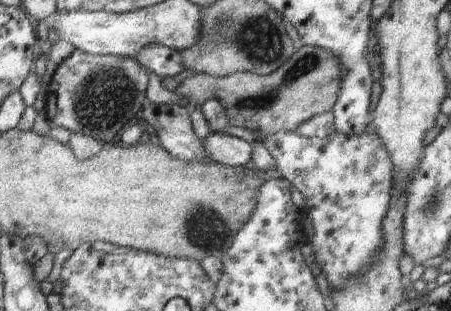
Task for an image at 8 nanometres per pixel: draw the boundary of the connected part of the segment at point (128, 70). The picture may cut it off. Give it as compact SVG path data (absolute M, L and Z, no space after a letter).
M75 49L75 52L63 59L48 82L46 91L45 115L50 128L63 127L71 134L81 133L94 139L101 140L106 146L112 144L111 140L119 136L123 127L129 121L136 121L143 110L143 100L148 89L148 71L137 62L135 58L117 55L92 55L85 51Z

